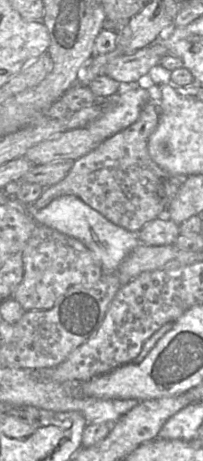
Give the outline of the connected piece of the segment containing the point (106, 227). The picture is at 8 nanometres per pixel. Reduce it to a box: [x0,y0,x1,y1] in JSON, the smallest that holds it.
[31,195,140,274]

